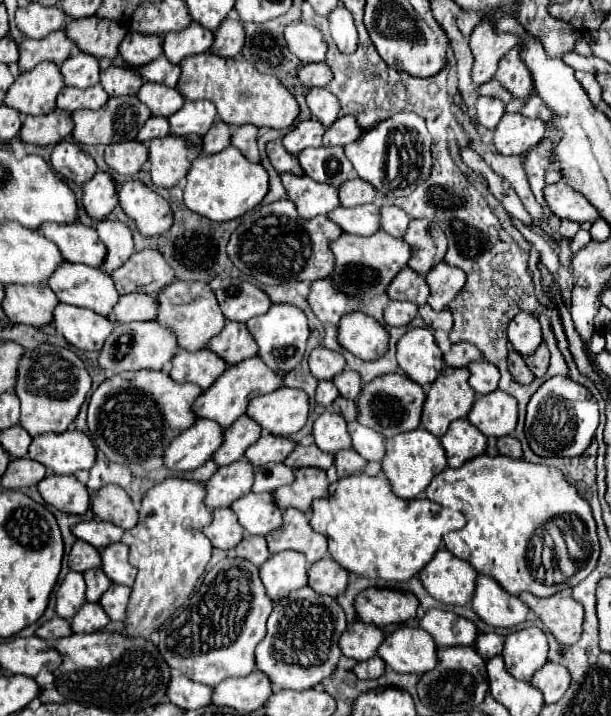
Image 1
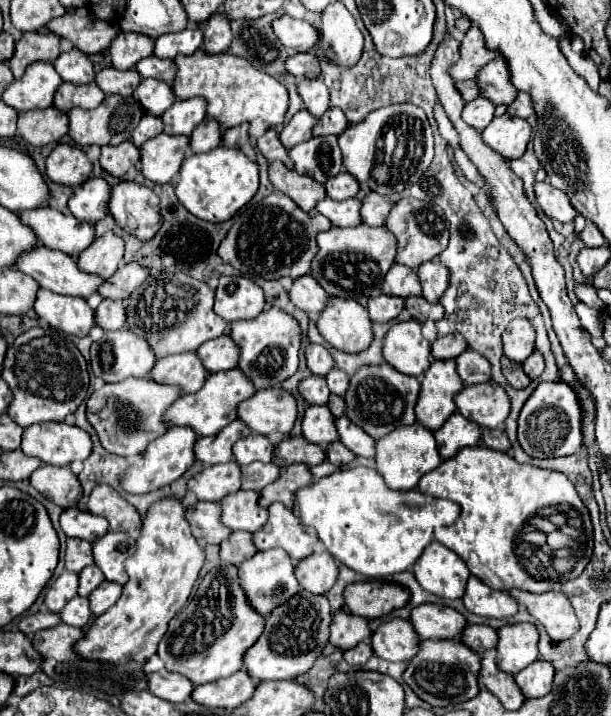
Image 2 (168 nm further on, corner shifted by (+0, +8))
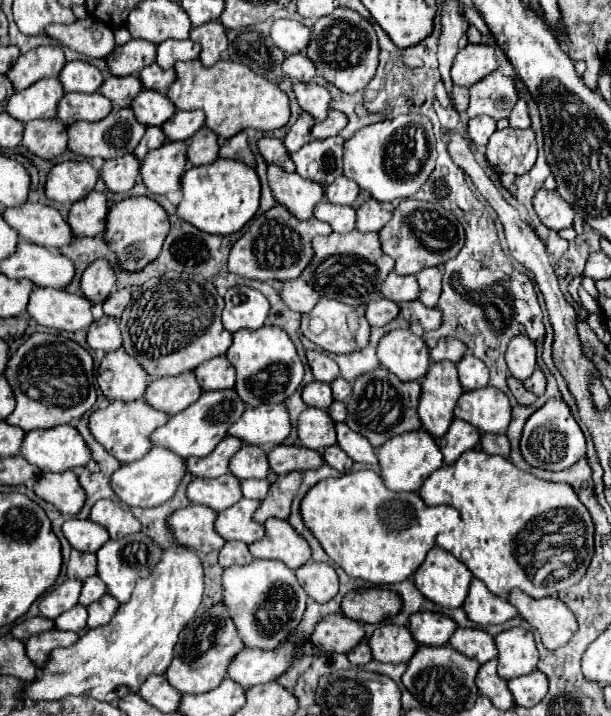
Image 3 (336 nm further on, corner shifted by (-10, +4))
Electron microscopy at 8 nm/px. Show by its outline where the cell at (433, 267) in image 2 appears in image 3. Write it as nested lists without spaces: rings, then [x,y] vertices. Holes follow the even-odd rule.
[[[426,268],[422,272],[416,274],[418,276],[418,284],[422,288],[422,296],[420,300],[426,306],[436,306],[438,298],[442,294],[442,270],[440,268]]]

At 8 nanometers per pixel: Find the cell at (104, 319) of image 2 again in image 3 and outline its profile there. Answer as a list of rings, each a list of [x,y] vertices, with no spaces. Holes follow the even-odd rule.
[[[102,316],[100,320],[92,322],[88,328],[88,346],[92,350],[110,352],[114,348],[122,346],[122,332],[118,326],[118,320],[112,316]]]

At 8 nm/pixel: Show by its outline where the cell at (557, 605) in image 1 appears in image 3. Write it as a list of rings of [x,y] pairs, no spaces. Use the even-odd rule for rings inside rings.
[[[514,590],[510,592],[508,602],[518,608],[520,616],[526,618],[532,628],[538,630],[548,650],[556,650],[568,644],[570,638],[578,632],[574,612],[558,596],[534,600],[528,594]]]

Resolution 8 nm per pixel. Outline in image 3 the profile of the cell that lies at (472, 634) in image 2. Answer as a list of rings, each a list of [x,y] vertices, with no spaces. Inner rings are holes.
[[[458,628],[450,638],[450,646],[464,656],[478,660],[480,664],[498,656],[494,636],[480,628]]]

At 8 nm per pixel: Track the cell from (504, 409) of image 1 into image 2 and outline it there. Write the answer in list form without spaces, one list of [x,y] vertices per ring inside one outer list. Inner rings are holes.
[[[492,380],[484,384],[464,386],[454,396],[454,404],[464,418],[476,422],[480,428],[502,426],[510,412],[508,394]]]

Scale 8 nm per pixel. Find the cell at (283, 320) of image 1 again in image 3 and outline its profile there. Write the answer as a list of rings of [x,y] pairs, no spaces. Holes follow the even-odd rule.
[[[262,326],[260,330],[238,330],[234,342],[226,352],[230,364],[236,368],[236,390],[248,408],[260,404],[284,402],[296,392],[304,376],[304,364],[296,352],[290,336],[278,326]]]

